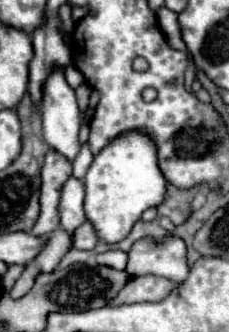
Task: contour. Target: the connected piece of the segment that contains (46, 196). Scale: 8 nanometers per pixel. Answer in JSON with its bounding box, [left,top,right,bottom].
[33,151,71,235]

